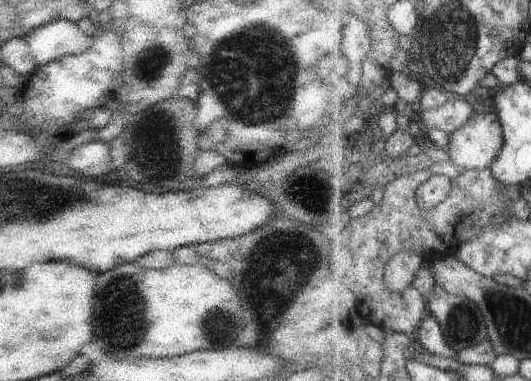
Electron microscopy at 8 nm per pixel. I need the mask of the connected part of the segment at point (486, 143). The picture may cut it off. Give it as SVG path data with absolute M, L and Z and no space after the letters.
M479 110L457 132L452 134L451 155L455 166L468 169L488 169L505 148L505 133L495 110Z

